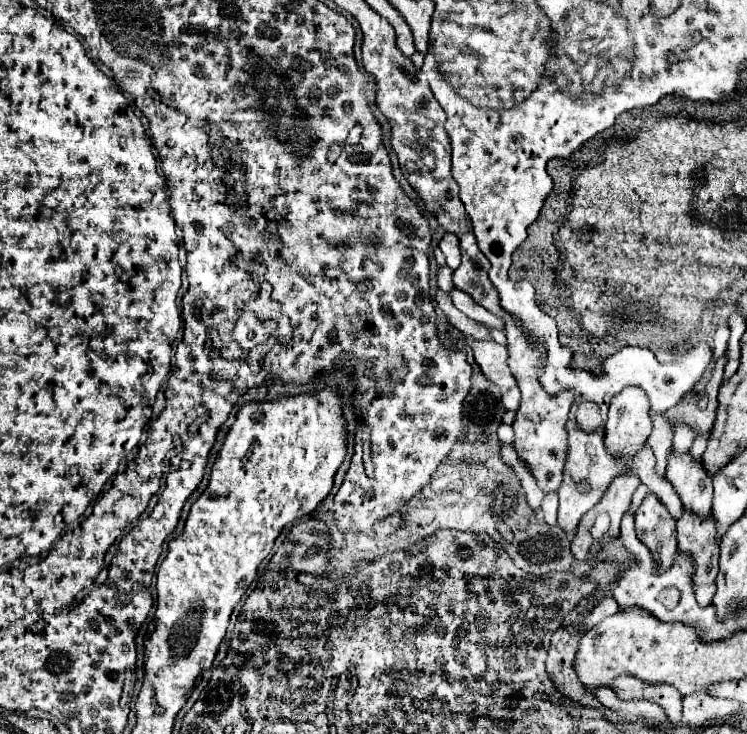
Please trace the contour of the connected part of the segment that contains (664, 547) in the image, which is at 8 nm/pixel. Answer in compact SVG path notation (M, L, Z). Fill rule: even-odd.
M646 495L636 511L636 535L650 549L660 571L670 569L676 559L676 521L654 495Z

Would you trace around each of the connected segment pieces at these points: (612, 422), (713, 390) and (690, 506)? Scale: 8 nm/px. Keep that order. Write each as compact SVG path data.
M636 387L618 393L608 411L604 425L604 445L616 459L632 459L646 443L652 431L648 399Z
M720 357L716 361L712 379L708 381L706 389L698 395L688 395L678 405L674 405L670 411L664 413L672 425L686 423L694 429L696 435L712 431L712 425L716 419L716 405L718 405L716 397L718 397L722 375L724 375L724 365L726 365L726 357Z
M690 453L668 457L666 479L678 493L682 507L698 519L708 519L712 509L712 479L702 471L702 463L694 461Z

